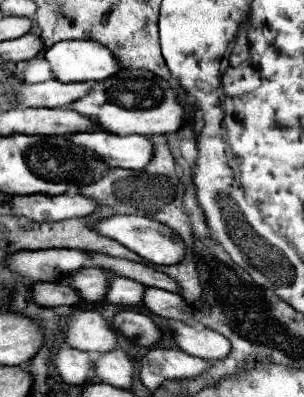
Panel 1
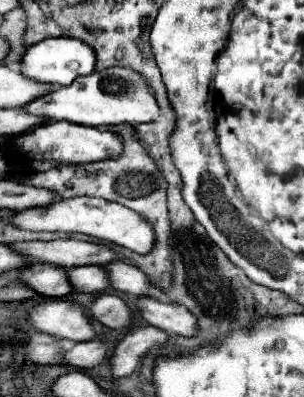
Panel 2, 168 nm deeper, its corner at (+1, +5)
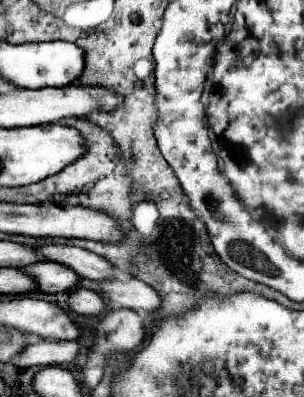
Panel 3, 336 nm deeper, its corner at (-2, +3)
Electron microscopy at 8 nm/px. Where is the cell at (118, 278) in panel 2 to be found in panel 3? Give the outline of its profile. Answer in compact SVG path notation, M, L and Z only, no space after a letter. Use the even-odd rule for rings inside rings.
M45 245L45 247L37 247L37 253L45 261L55 261L71 267L85 279L91 279L91 281L115 279L115 267L105 257L99 257L91 251L71 247L71 245Z

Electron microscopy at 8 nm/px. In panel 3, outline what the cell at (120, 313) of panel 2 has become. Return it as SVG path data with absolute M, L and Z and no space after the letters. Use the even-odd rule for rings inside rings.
M83 287L75 289L69 299L67 299L69 307L85 317L99 317L105 311L105 301L101 299L101 295L97 295L95 291L87 291Z

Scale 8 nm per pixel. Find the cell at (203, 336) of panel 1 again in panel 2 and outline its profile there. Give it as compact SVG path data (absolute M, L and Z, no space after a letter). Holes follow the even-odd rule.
M138 297L136 307L140 311L140 317L158 329L184 335L184 337L194 337L196 335L196 319L186 311L186 307L178 303L164 303L154 297Z

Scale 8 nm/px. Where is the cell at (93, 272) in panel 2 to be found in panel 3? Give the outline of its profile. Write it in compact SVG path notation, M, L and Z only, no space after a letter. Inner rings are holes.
M49 261L29 265L23 271L33 275L39 289L45 293L69 293L69 291L77 289L79 281L81 281L81 277L77 277L77 273L73 273L73 269L59 265L59 263L49 263Z

